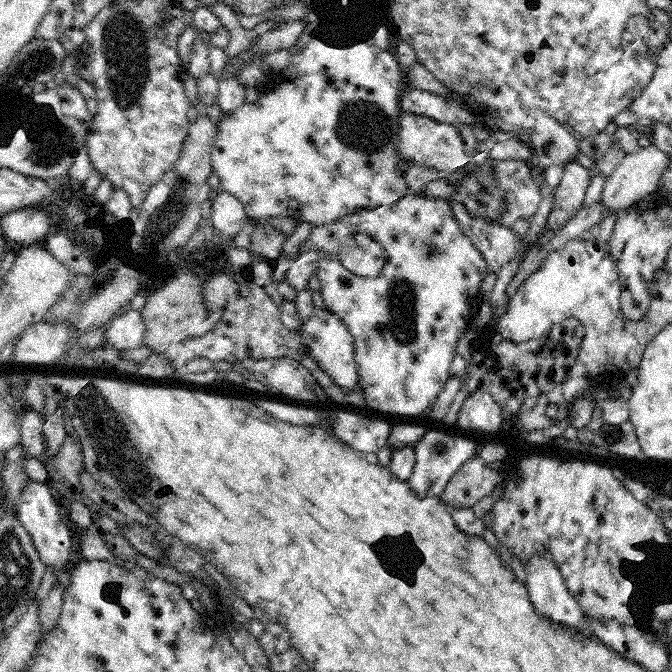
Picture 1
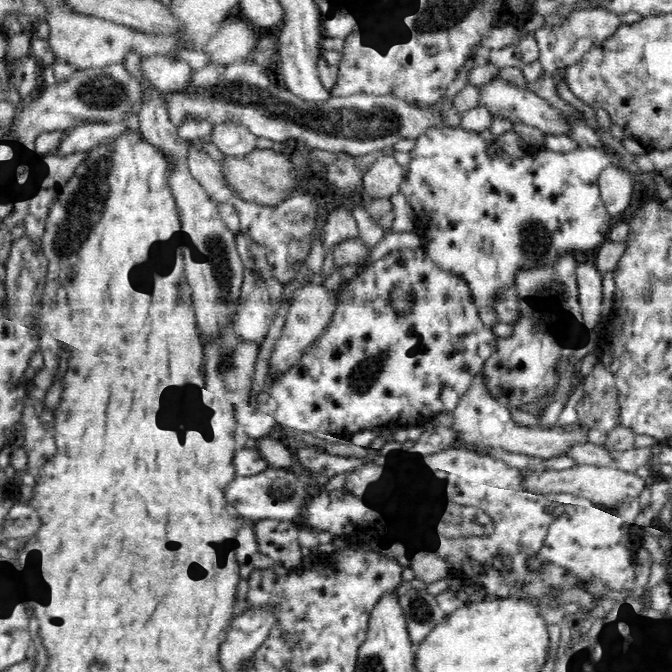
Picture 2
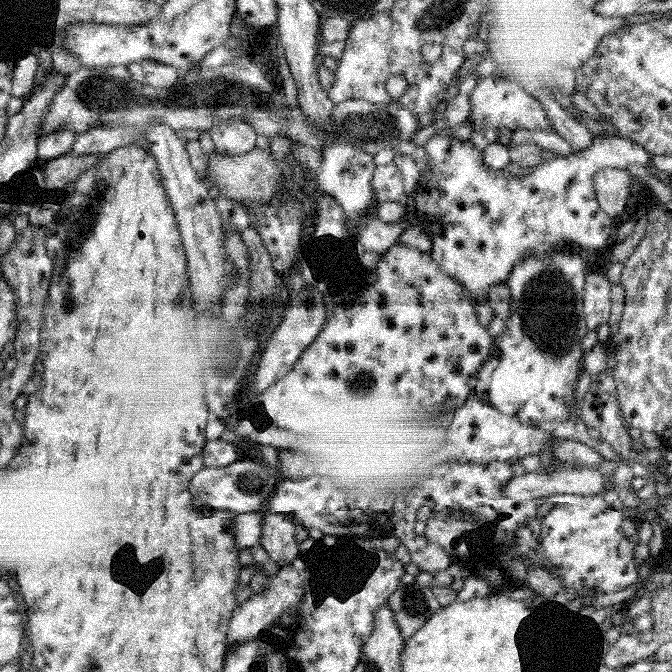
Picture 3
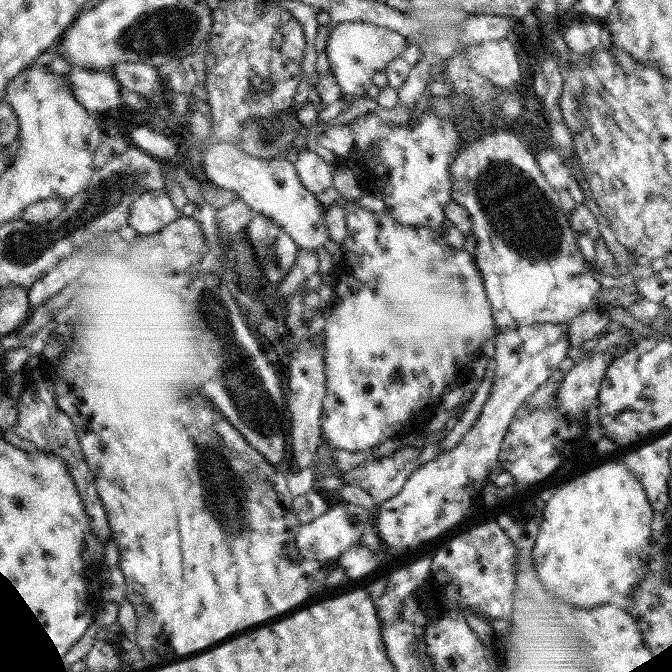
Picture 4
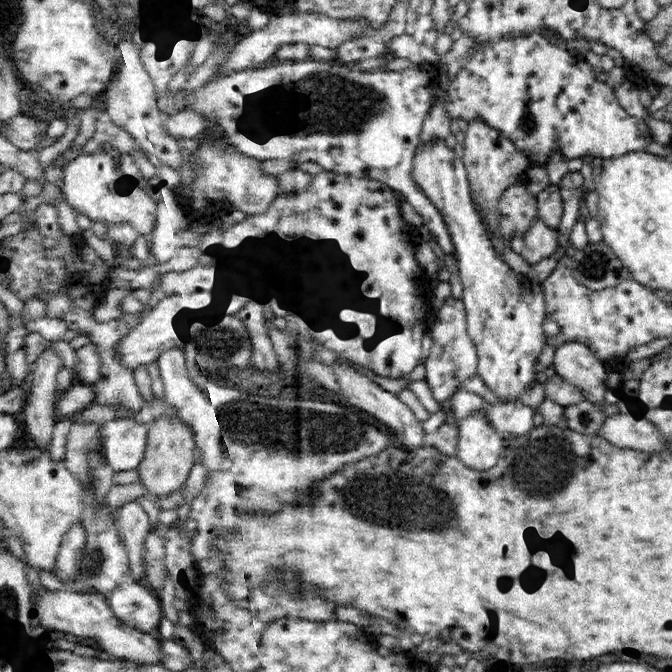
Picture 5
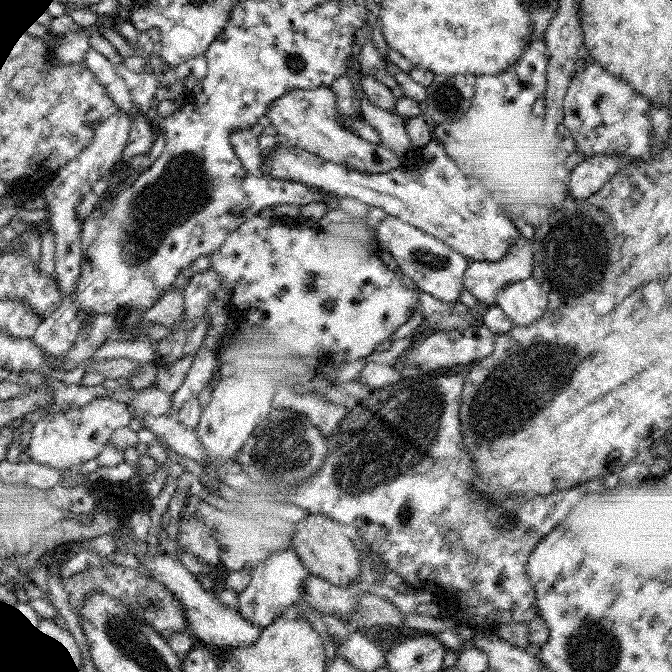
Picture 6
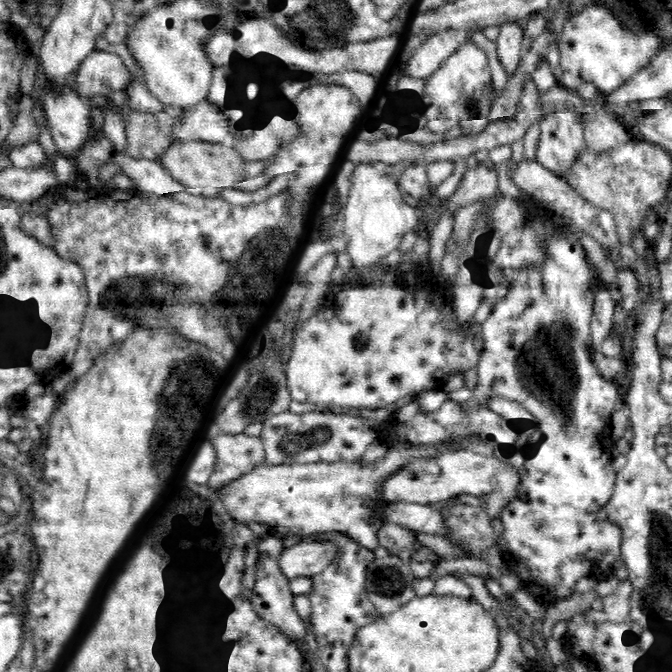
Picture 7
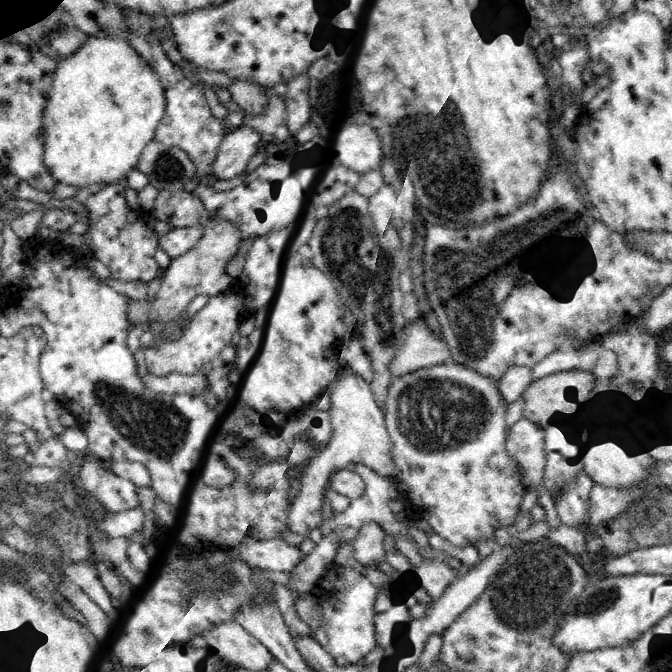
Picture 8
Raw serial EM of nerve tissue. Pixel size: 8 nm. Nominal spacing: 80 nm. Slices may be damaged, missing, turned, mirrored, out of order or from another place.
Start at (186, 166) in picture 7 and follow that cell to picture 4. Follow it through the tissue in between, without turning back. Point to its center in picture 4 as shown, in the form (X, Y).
(179, 247)

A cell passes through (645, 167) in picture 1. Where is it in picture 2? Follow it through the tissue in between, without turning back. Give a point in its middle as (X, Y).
(607, 486)

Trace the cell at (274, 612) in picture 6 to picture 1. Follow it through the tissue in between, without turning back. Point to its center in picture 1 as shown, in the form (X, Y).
(124, 330)

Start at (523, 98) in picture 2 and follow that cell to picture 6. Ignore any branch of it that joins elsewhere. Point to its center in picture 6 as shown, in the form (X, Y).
(59, 441)

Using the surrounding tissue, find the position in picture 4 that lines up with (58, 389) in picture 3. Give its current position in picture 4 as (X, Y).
(141, 530)

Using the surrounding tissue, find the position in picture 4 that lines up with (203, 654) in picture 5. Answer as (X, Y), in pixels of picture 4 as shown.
(5, 384)

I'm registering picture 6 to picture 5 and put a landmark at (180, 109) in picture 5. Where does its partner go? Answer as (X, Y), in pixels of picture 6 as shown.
(71, 328)

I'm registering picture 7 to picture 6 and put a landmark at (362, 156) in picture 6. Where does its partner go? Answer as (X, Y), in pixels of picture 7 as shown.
(424, 486)

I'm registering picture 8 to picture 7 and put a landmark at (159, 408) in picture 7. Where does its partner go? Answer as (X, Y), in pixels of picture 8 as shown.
(471, 153)

